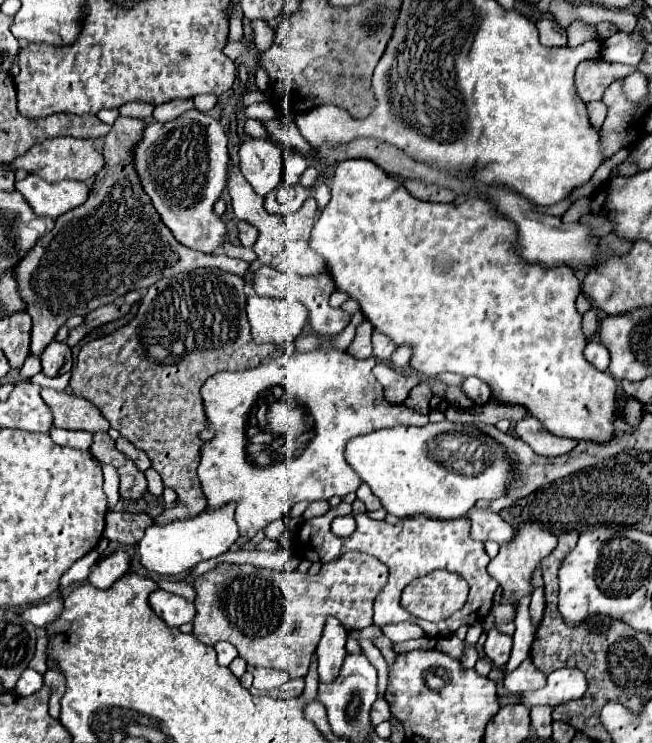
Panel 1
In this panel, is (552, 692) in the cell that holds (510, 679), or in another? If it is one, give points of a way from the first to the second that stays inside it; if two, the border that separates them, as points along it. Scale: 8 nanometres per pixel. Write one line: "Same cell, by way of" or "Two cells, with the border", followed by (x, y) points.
Two cells, with the border (521, 696), (523, 693), (526, 693), (527, 691), (542, 689), (546, 685), (548, 675)

